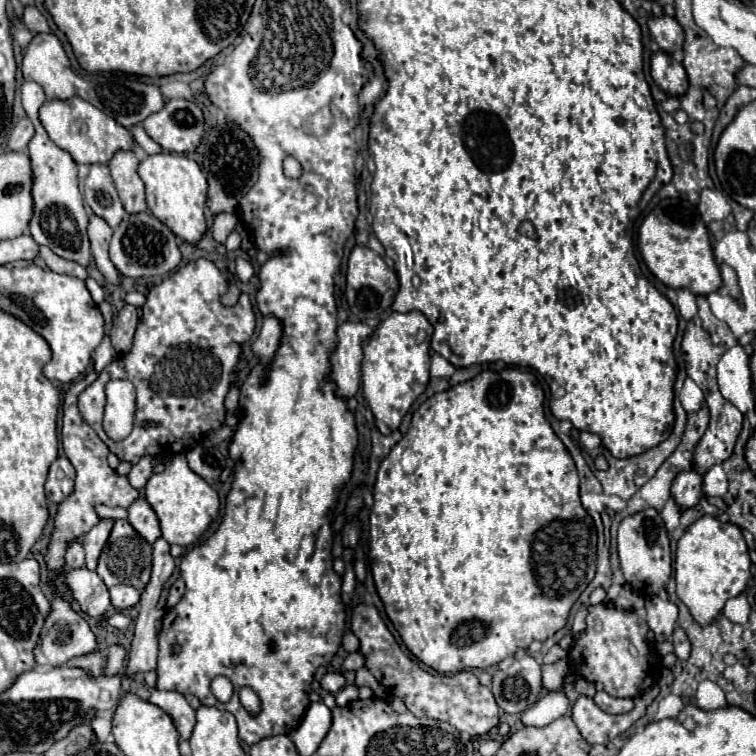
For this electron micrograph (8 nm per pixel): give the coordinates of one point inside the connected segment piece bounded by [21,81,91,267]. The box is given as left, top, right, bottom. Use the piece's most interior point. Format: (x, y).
(59, 222)

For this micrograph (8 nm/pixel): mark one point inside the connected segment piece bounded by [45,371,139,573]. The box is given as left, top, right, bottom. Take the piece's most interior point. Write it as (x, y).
(96, 483)

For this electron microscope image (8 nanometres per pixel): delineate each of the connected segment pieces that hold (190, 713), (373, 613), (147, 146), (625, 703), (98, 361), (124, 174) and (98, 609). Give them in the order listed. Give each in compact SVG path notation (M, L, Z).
M153 689L149 695L149 701L153 705L161 707L171 717L181 739L189 739L189 735L193 731L193 723L195 723L195 711L191 709L191 705L185 701L185 697L181 693Z
M373 605L353 607L351 631L359 637L359 653L365 657L365 667L387 691L403 699L413 715L445 721L459 733L467 733L471 737L485 735L499 723L499 707L489 687L481 685L471 671L461 671L455 675L429 675L427 671L423 671L399 649L395 637L391 635L391 631L387 631L387 625Z
M137 125L137 127L133 127L131 129L133 131L133 137L135 137L135 141L137 141L137 145L145 151L145 153L149 153L149 155L155 155L155 153L161 153L163 149L145 133L145 129L143 129L143 125Z
M597 691L595 697L593 697L593 701L605 713L625 713L625 711L631 711L633 709L633 699L613 699L605 691Z
M105 335L103 341L101 341L101 345L97 347L97 351L95 351L95 355L93 355L93 359L95 359L95 369L97 369L97 371L103 371L103 369L107 367L107 363L111 363L115 357L117 357L117 351L113 349L109 335Z
M117 151L111 161L107 163L111 169L111 177L115 181L117 193L123 201L123 207L127 213L141 213L147 211L145 203L145 185L141 183L141 177L137 175L137 157L135 151Z
M77 569L65 573L65 581L73 591L73 597L79 601L81 611L91 617L103 617L109 609L109 589L99 579L95 571L89 569Z

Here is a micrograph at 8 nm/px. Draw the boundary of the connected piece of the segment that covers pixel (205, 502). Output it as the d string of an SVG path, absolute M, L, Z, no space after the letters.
M175 455L175 459L165 467L163 473L155 473L147 481L145 499L159 517L163 539L167 539L171 545L177 543L181 547L197 543L201 535L209 529L211 521L219 515L221 507L217 491L189 469L185 455Z

